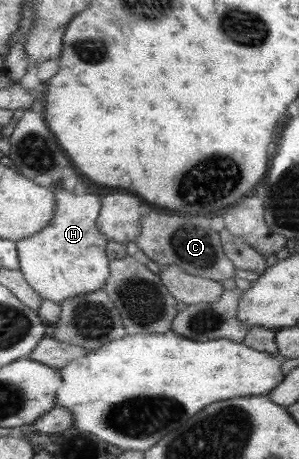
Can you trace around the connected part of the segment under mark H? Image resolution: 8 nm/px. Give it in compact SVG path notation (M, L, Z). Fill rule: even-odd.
M52 189L56 196L55 216L48 228L17 243L26 281L44 300L62 302L103 289L111 277L111 259L107 255L108 238L99 227L103 208L98 195L74 195L66 189Z

